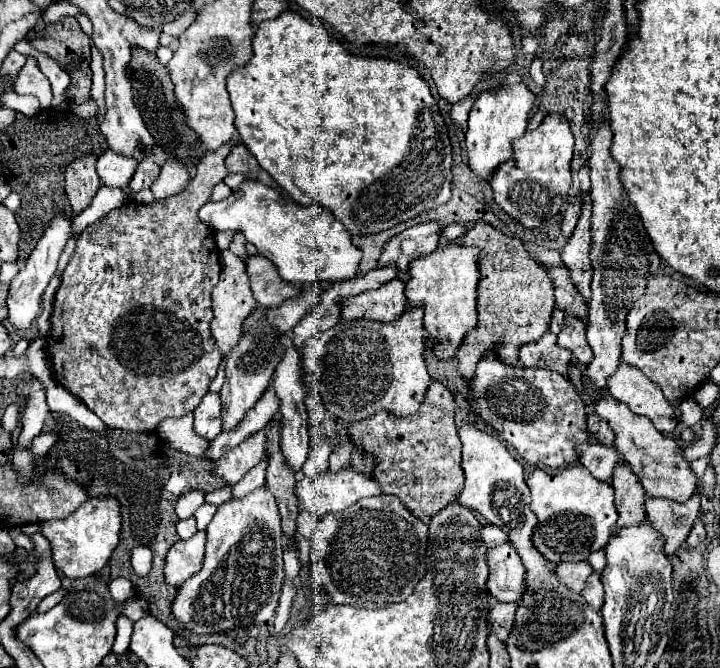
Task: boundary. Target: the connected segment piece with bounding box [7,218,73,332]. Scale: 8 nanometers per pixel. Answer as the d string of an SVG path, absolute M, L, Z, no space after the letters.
M53 218L49 230L45 230L43 238L37 242L35 250L27 258L25 266L11 280L9 296L7 296L7 306L9 306L9 322L15 326L15 330L23 332L23 330L31 328L33 320L41 314L41 296L43 296L49 280L53 278L55 270L57 270L57 262L59 262L59 256L61 256L65 244L67 244L67 240L69 240L71 226L73 226L73 222L69 218Z

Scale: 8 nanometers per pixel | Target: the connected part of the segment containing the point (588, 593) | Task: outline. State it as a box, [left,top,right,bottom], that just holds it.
[581,572,603,610]

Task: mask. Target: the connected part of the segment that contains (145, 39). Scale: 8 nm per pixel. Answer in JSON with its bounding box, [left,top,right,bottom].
[137,28,159,52]

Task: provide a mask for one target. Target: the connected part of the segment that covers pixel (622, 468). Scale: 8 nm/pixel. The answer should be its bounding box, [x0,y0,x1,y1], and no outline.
[611,462,645,526]

